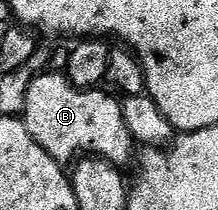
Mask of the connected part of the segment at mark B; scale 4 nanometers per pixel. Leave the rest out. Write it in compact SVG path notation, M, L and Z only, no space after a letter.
M62 72L38 74L26 90L26 107L20 111L20 117L36 144L40 144L52 160L70 164L79 156L91 154L122 168L130 157L135 157L136 143L125 123L122 102L113 93L104 91L102 88L78 90Z

